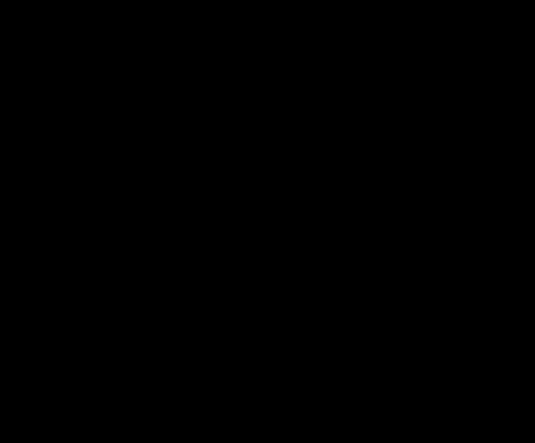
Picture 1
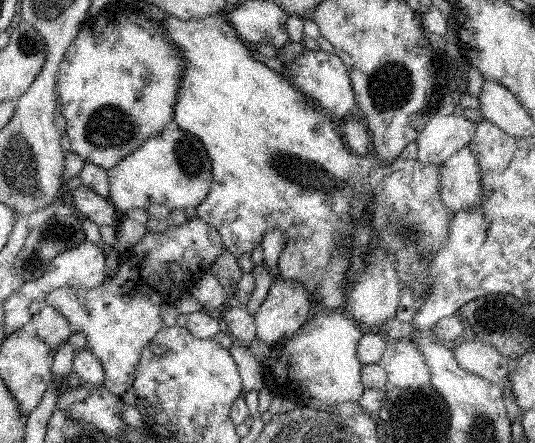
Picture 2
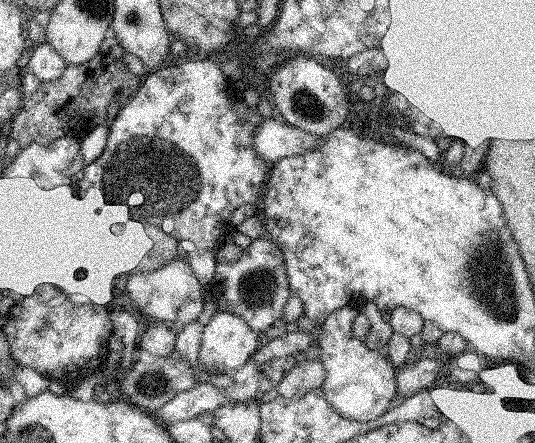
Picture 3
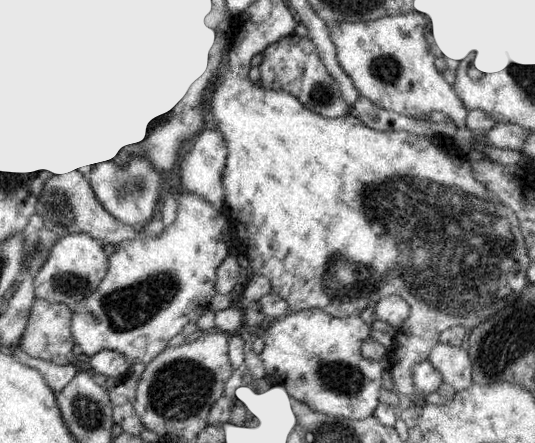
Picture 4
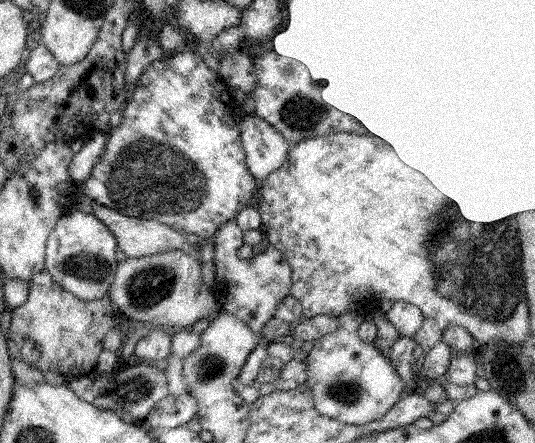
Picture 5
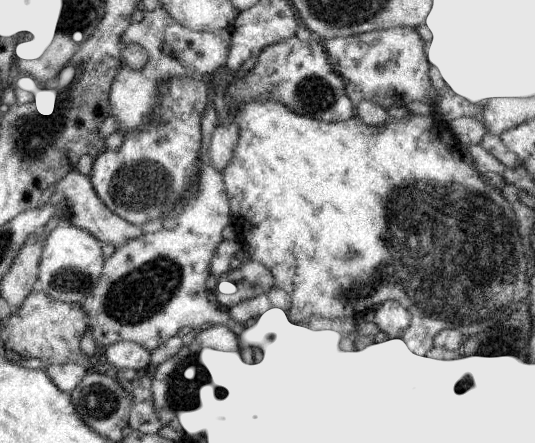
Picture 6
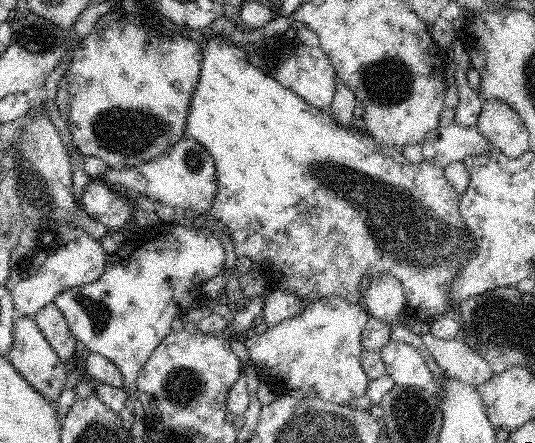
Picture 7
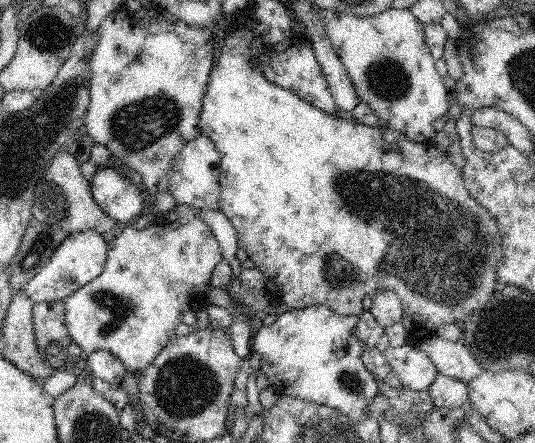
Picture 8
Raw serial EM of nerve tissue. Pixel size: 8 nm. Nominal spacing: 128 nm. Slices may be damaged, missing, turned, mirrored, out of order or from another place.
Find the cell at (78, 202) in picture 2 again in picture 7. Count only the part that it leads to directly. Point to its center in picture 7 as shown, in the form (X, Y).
(107, 208)

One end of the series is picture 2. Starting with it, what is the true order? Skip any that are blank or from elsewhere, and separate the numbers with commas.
2, 7, 8, 4, 6, 5, 3

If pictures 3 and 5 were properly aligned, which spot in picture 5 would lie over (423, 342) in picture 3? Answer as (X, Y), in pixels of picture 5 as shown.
(425, 338)

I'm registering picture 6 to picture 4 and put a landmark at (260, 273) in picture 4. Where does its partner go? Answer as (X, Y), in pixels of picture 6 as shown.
(258, 267)

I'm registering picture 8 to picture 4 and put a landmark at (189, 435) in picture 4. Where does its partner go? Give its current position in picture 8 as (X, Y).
(201, 434)

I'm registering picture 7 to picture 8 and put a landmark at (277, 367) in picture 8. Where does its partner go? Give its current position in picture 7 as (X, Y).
(275, 366)

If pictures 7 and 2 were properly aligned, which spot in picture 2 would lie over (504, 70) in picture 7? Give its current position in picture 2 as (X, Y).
(499, 63)

